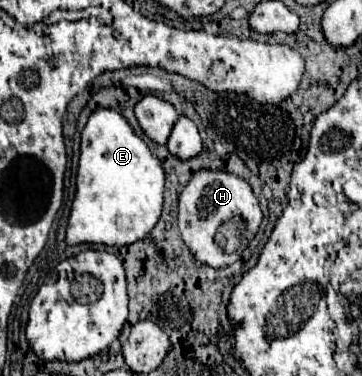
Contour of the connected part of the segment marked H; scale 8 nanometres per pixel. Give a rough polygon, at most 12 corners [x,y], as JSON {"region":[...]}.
{"region":[[201,169],[179,195],[179,233],[209,267],[235,263],[215,231],[245,217],[247,241],[263,221],[251,185]]}

